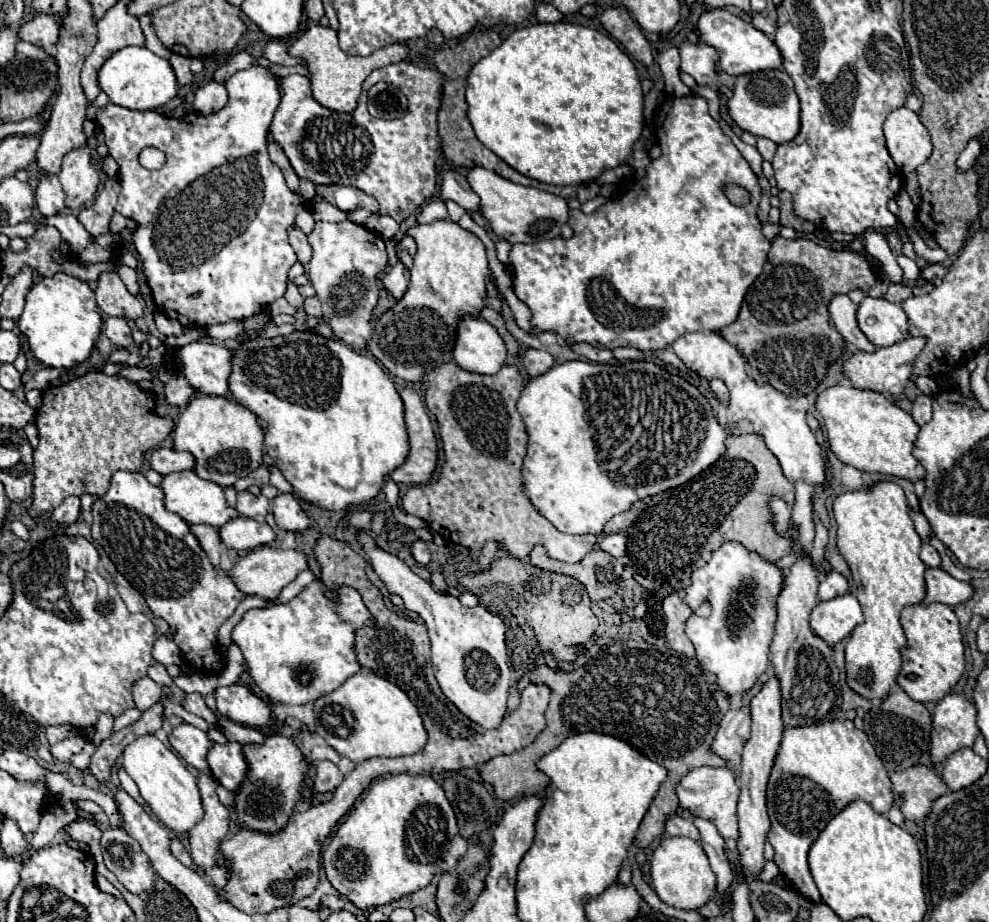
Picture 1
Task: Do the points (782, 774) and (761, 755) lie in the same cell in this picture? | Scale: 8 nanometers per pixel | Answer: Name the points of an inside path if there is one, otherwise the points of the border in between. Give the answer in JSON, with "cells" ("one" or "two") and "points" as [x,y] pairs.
{"cells":"two","points":[[766,841],[766,836],[770,831],[770,819],[766,806],[767,783],[781,744],[784,726]]}

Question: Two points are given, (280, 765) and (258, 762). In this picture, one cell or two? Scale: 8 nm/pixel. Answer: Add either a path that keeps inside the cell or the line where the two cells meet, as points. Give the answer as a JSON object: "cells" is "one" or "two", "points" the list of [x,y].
{"cells":"one","points":[[268,765]]}

